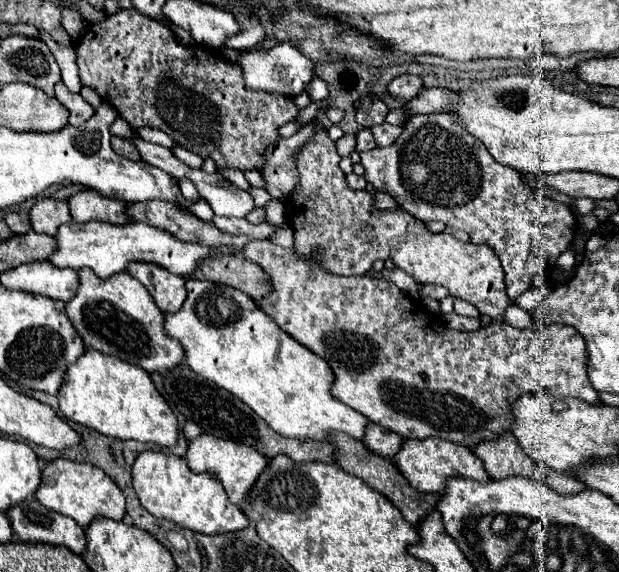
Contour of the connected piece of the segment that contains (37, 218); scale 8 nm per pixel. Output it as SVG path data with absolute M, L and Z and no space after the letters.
M44 198L44 200L38 200L30 212L30 224L32 224L34 232L40 232L40 234L54 236L56 228L60 228L60 224L68 224L68 222L72 222L68 202Z

